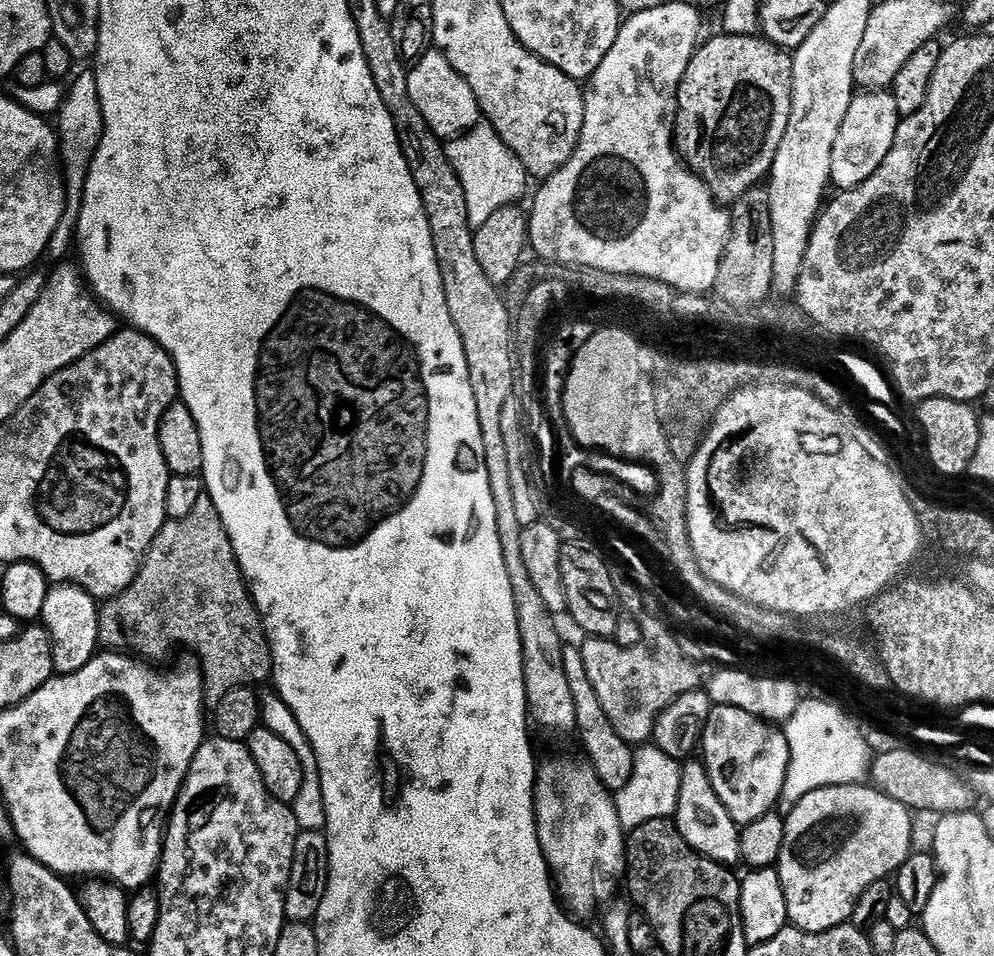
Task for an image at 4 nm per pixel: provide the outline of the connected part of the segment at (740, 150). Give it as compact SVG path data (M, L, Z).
M760 34L754 36L719 35L713 40L705 39L690 58L690 66L686 66L686 74L682 78L680 89L676 95L674 143L681 160L688 165L689 171L694 173L712 191L712 197L721 205L731 206L738 198L742 198L742 194L757 187L771 173L772 163L778 154L778 146L782 146L782 134L786 134L786 126L790 122L790 110L792 109L792 56L785 49Z

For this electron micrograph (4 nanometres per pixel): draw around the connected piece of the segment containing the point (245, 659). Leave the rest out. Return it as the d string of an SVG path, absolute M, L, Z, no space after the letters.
M207 494L198 498L194 510L186 518L165 520L162 530L144 555L138 574L130 586L117 596L101 603L100 644L108 650L118 650L135 644L135 653L156 658L164 656L175 644L186 644L200 655L204 667L202 692L209 701L217 702L232 687L251 685L256 679L264 680L274 672L270 637L264 632L262 613L256 609L256 601L248 591L248 581L238 566L230 534L222 526L218 506Z

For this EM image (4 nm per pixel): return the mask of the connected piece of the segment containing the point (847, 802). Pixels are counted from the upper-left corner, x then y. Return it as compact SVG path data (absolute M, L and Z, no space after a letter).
M864 782L815 788L795 802L797 804L784 816L786 838L778 861L788 919L803 932L825 932L839 924L849 923L866 888L899 872L902 862L912 855L913 813L902 802Z

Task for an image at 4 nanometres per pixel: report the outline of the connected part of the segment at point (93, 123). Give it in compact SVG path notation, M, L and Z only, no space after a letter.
M88 70L88 72L84 72L81 74L80 77L77 78L76 81L73 82L72 85L67 85L66 91L63 93L63 104L61 105L58 111L58 119L60 118L60 128L58 124L58 156L59 159L62 161L62 168L64 164L64 173L62 173L62 179L64 182L64 187L66 189L66 203L64 206L64 216L60 219L60 224L56 227L56 232L52 235L52 240L49 241L47 244L47 251L49 253L56 255L56 256L64 256L67 254L68 251L73 251L74 244L74 233L76 230L76 223L78 222L78 218L80 217L80 203L82 202L82 198L84 197L84 183L86 182L86 178L88 177L88 171L90 170L90 166L92 165L92 159L94 158L94 154L98 150L98 146L100 145L100 139L102 138L102 134L104 133L104 119L102 118L102 102L98 98L98 82L96 81L96 73L95 71Z

